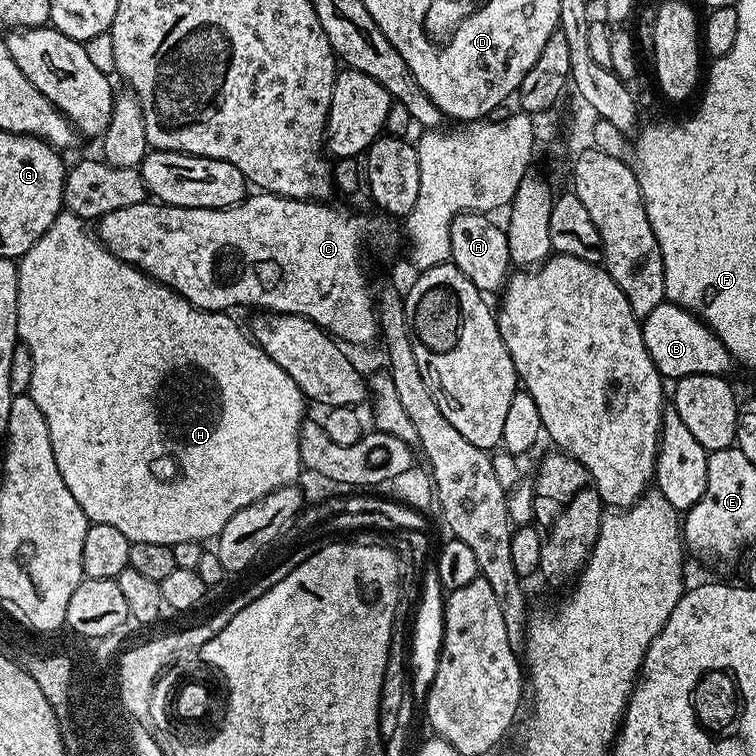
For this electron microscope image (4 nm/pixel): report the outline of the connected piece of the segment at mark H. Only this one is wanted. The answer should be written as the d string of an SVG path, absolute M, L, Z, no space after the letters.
M65 211L63 214L56 216L54 222L46 230L46 234L42 234L42 238L38 238L38 242L34 242L34 246L30 246L30 250L25 256L19 257L18 260L18 326L16 327L16 335L19 343L24 344L32 351L32 377L28 380L27 391L30 393L32 401L38 406L38 410L42 410L42 418L46 418L46 426L50 430L50 442L54 450L54 462L58 462L58 470L62 474L62 482L66 482L66 490L70 490L70 494L74 494L74 502L78 502L78 506L82 506L82 510L88 516L89 521L94 524L105 524L106 526L115 526L117 530L122 530L122 534L126 534L126 538L132 543L162 543L167 545L177 544L178 542L197 542L211 541L219 536L222 526L226 526L226 522L230 522L232 515L238 510L242 510L246 506L250 506L254 502L258 502L266 494L270 494L275 488L286 488L297 483L300 472L302 473L302 465L300 463L300 425L306 419L304 407L306 401L302 390L298 390L298 386L294 382L294 378L290 378L290 374L286 374L286 370L282 370L280 366L264 350L259 348L256 341L252 339L247 331L244 332L231 320L227 311L207 312L195 306L188 300L183 300L173 288L168 288L165 284L160 284L154 278L150 278L144 272L138 271L134 266L130 266L126 262L122 262L114 254L110 254L110 250L100 243L95 235L88 233L89 225L76 217L73 212Z

